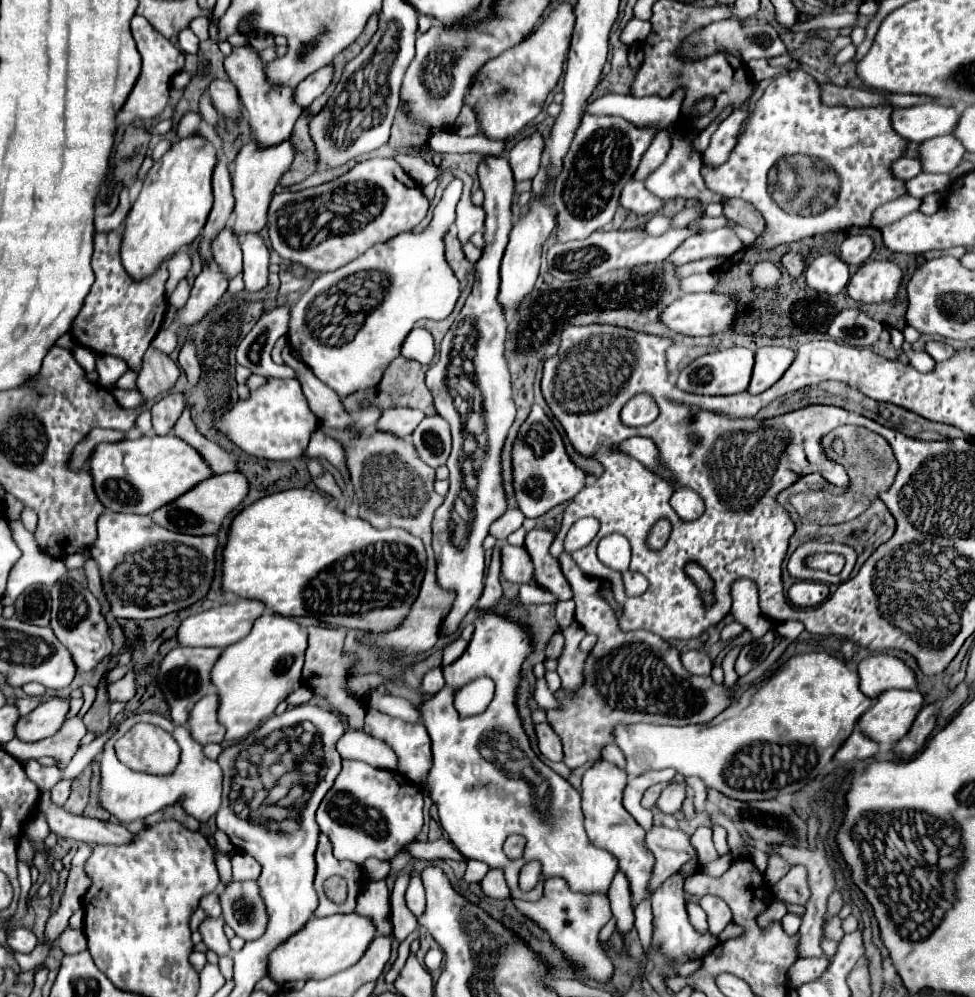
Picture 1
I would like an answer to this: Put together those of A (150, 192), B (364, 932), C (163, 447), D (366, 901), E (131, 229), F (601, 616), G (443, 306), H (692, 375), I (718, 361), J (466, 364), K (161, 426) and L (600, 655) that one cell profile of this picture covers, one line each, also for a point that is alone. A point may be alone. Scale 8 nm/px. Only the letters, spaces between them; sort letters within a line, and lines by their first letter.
A E
B
C
D
F L
G
H I
J
K

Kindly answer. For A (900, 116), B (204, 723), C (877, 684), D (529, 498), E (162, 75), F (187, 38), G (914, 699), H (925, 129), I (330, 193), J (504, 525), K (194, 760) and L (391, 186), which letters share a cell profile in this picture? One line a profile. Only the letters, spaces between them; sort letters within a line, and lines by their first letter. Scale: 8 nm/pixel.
A H
B
C
D
E
F
G
I L
J
K

